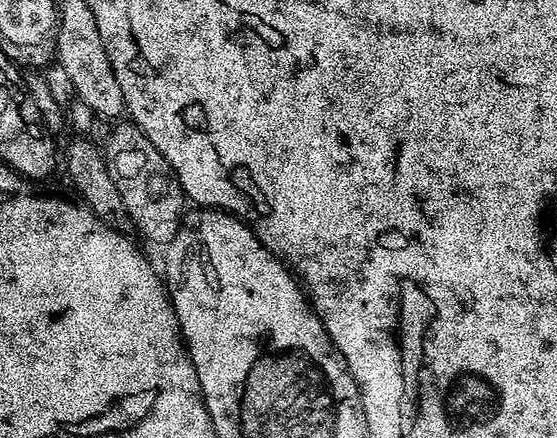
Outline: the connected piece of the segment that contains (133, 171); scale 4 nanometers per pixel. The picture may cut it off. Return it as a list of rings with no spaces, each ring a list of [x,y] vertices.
[[[119,121],[113,128],[105,158],[117,189],[121,189],[127,215],[134,230],[139,230],[149,242],[166,245],[179,232],[179,224],[185,215],[185,196],[175,170],[165,157],[161,157],[161,149],[145,137],[140,127],[130,121]]]

